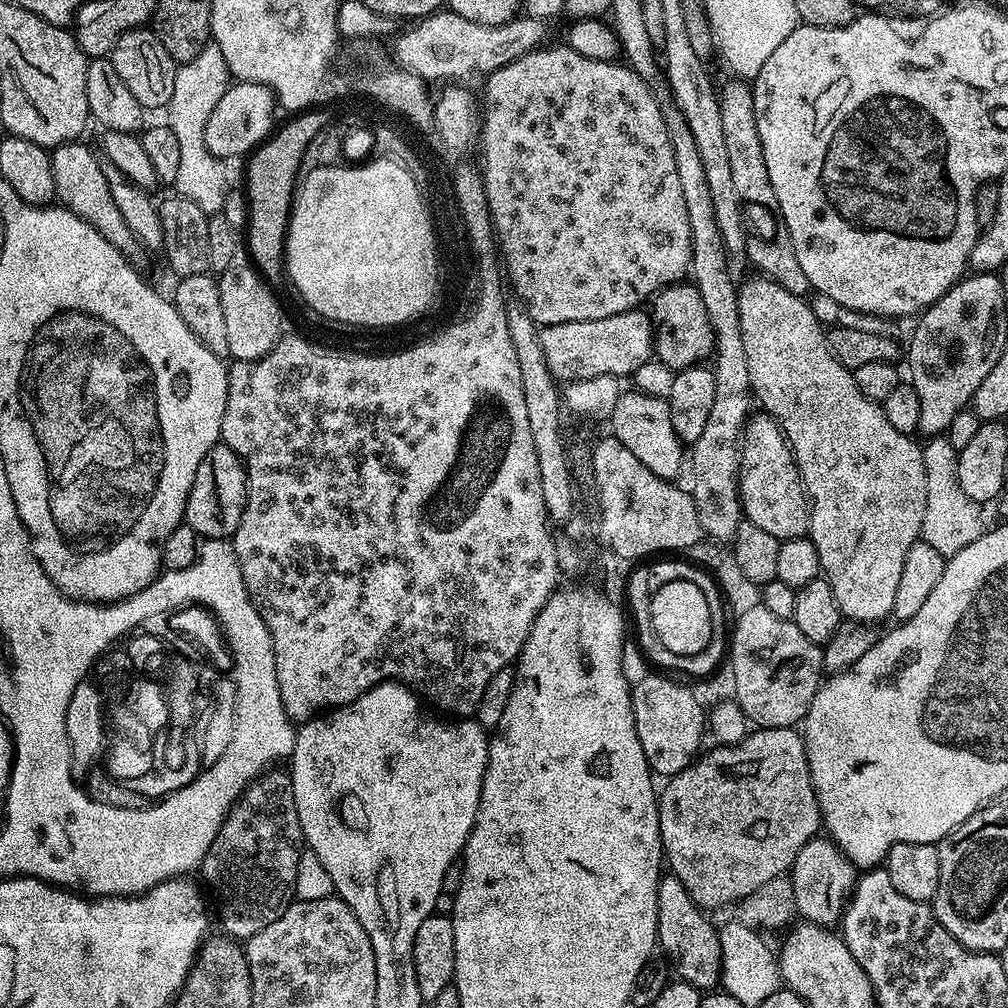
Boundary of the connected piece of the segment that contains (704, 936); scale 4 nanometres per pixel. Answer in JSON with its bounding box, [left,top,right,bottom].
[656,874,722,990]

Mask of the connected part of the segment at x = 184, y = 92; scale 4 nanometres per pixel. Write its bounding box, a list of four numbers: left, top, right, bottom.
[166,42,230,214]

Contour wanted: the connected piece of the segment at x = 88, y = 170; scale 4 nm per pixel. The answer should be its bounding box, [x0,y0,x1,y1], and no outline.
[51,142,138,254]

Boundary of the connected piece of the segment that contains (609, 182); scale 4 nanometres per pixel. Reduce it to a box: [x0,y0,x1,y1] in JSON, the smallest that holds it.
[478,46,692,326]

